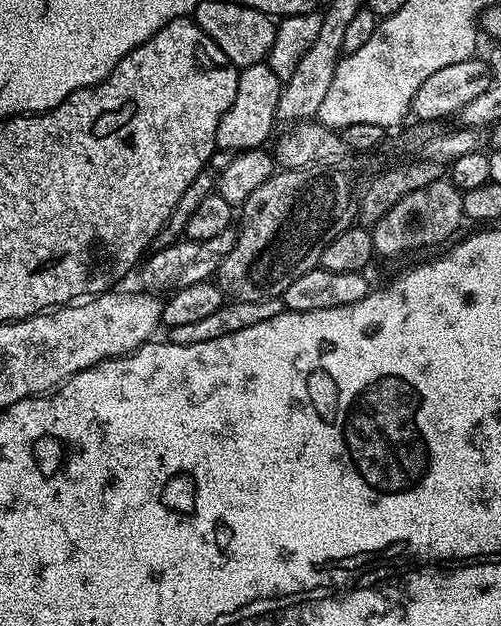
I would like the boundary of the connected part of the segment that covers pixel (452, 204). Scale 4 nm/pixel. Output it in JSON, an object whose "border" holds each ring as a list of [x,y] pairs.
{"border":[[[441,180],[410,192],[382,216],[372,231],[372,248],[377,255],[385,254],[392,258],[395,254],[408,254],[411,250],[424,250],[427,246],[436,246],[439,242],[447,243],[452,233],[465,221],[464,195],[451,180]]]}

